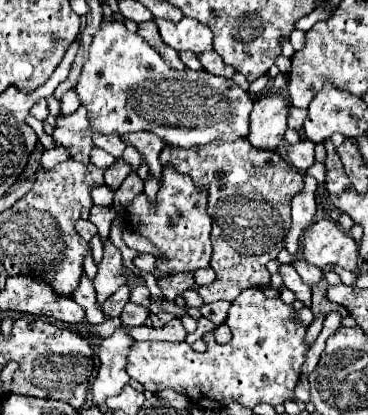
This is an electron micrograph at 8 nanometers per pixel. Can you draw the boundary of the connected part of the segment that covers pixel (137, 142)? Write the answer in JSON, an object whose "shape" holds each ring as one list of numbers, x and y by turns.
{"shape":[[135,132,135,134,127,134,123,136,123,142,133,148,139,150,139,154,147,160,149,172,155,176,155,180,161,186,161,166,159,166,159,152,163,150,163,142,159,142,159,138,155,138,155,134,147,134,147,132]]}

